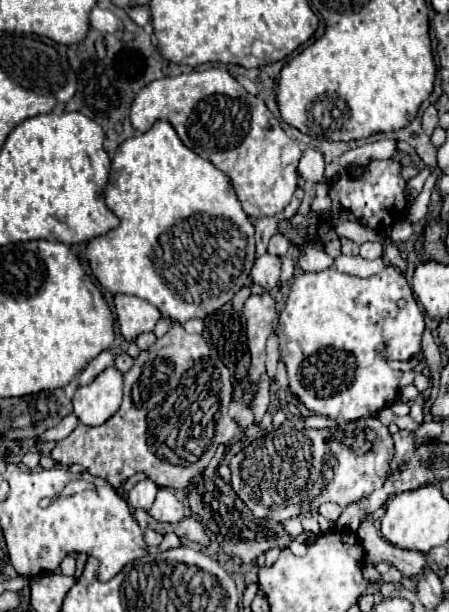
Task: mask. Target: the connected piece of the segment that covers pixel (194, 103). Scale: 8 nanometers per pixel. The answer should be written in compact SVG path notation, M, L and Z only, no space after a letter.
M208 68L144 86L130 108L132 126L146 132L158 120L168 120L180 140L198 156L226 172L250 218L274 216L290 202L298 182L298 144L286 136L264 100L248 94L226 68Z

